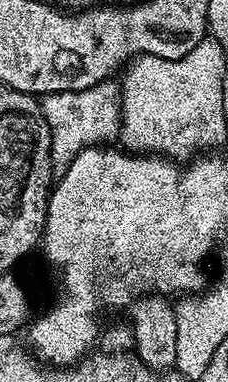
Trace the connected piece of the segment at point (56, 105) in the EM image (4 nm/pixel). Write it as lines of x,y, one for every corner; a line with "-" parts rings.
111,81
98,83
95,87
80,91
57,91
44,95
41,99
43,116
51,130
51,165
52,168
68,167
86,147
98,147
112,142
111,138
121,131
119,105
120,92

